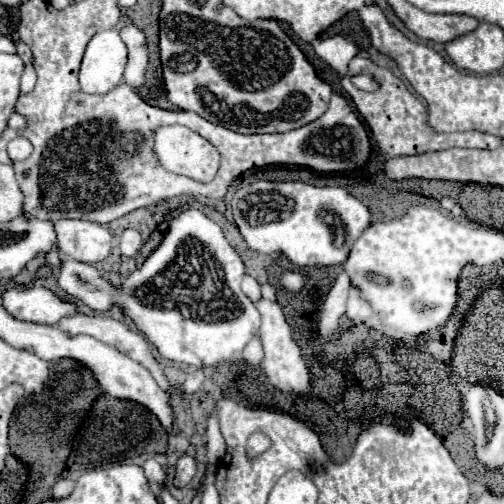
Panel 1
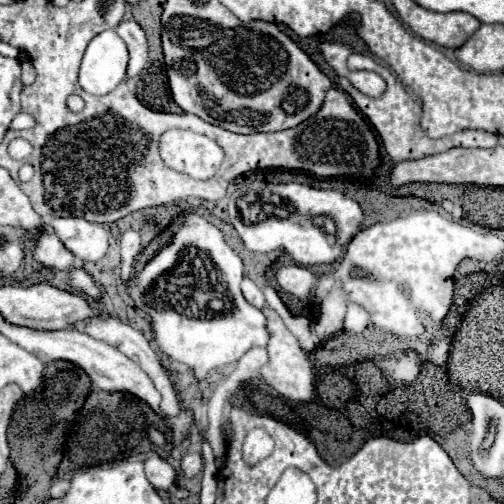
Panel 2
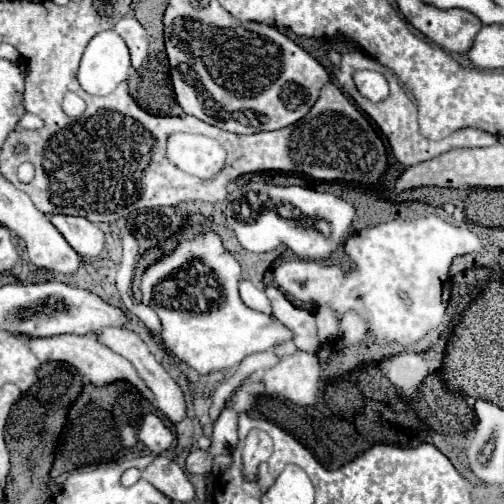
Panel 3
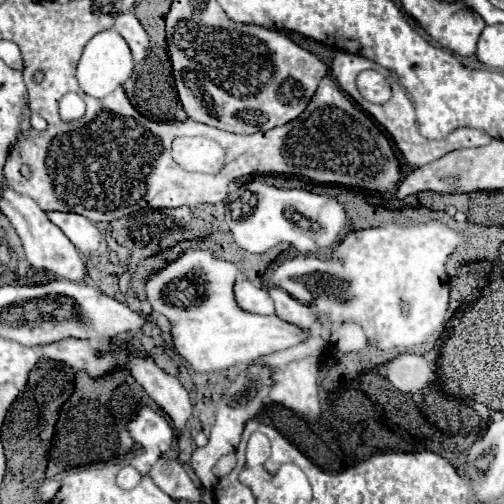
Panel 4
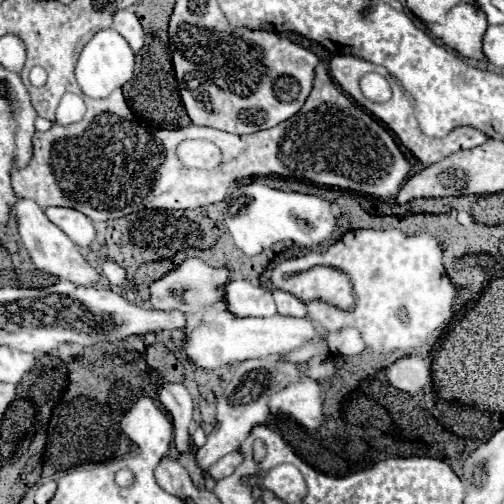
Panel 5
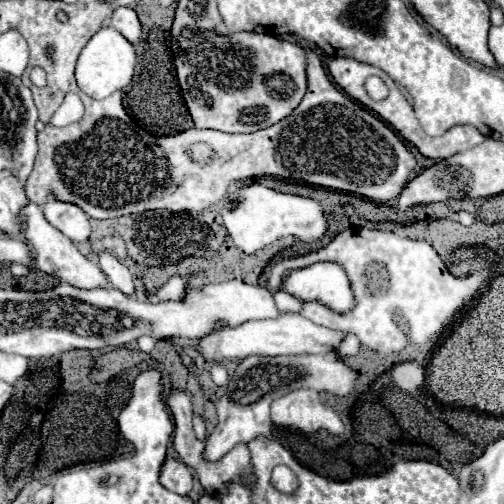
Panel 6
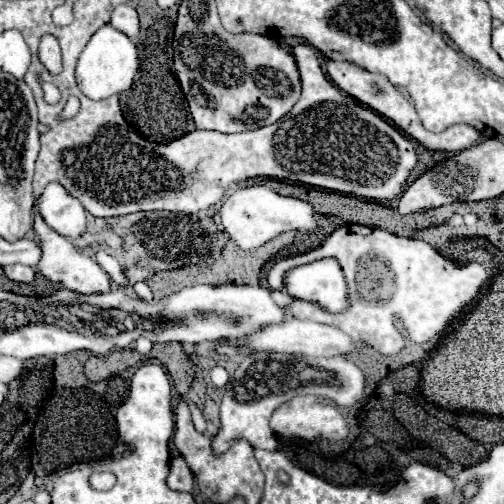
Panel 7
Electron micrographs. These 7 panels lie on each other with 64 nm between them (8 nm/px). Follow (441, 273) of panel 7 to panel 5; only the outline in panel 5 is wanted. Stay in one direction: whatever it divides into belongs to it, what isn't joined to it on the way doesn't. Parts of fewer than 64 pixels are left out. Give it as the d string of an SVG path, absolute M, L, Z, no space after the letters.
M350 230L346 232L336 244L332 244L324 254L310 252L306 256L290 258L280 262L272 270L272 282L278 284L278 278L286 278L298 272L306 270L306 264L318 264L318 266L330 266L346 272L352 280L356 302L350 310L340 310L334 306L326 306L326 302L316 300L308 304L308 320L320 324L326 330L338 330L344 326L358 328L362 332L362 338L366 346L374 352L394 352L394 350L408 350L418 348L418 356L427 358L433 346L445 332L452 318L452 304L454 296L458 294L456 286L448 280L442 260L440 260L440 238L430 232L418 232L414 236L406 236L400 230Z

